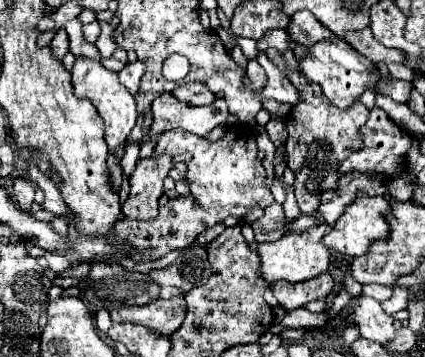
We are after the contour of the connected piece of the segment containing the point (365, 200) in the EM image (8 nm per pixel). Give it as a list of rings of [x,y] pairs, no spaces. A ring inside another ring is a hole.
[[[357,193],[357,199],[345,209],[345,213],[337,219],[333,225],[333,231],[323,237],[323,243],[331,250],[339,251],[349,257],[359,257],[371,249],[371,243],[385,239],[389,233],[389,223],[387,223],[387,213],[391,213],[389,201],[385,197],[371,197],[367,193]],[[333,233],[333,235],[331,235]]]

